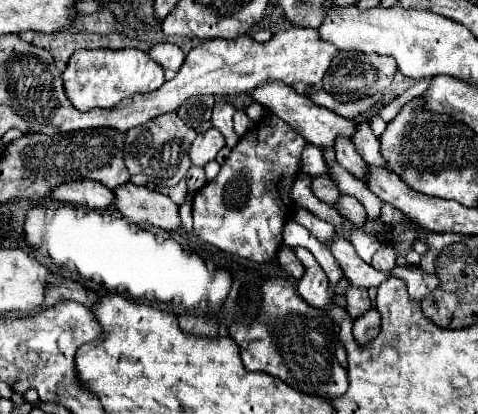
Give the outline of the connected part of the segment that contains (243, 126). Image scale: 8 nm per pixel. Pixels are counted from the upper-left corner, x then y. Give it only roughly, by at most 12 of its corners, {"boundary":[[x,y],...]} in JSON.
{"boundary":[[236,110],[234,131],[243,137],[254,126],[245,111]]}

